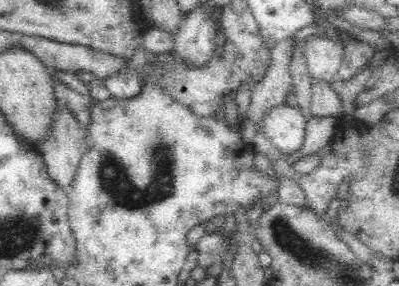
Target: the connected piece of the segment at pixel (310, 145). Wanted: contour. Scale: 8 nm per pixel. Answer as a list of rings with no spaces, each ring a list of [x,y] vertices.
[[[338,116],[312,118],[307,123],[305,143],[303,150],[299,154],[290,156],[288,161],[290,165],[293,165],[297,159],[301,159],[303,155],[309,155],[309,153],[315,153],[329,145],[331,141],[341,127],[341,121]]]

